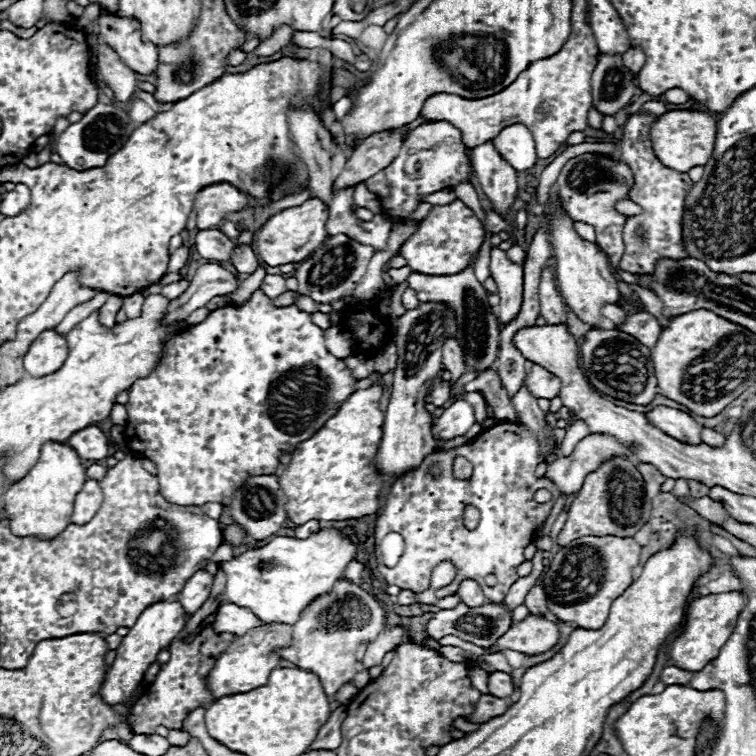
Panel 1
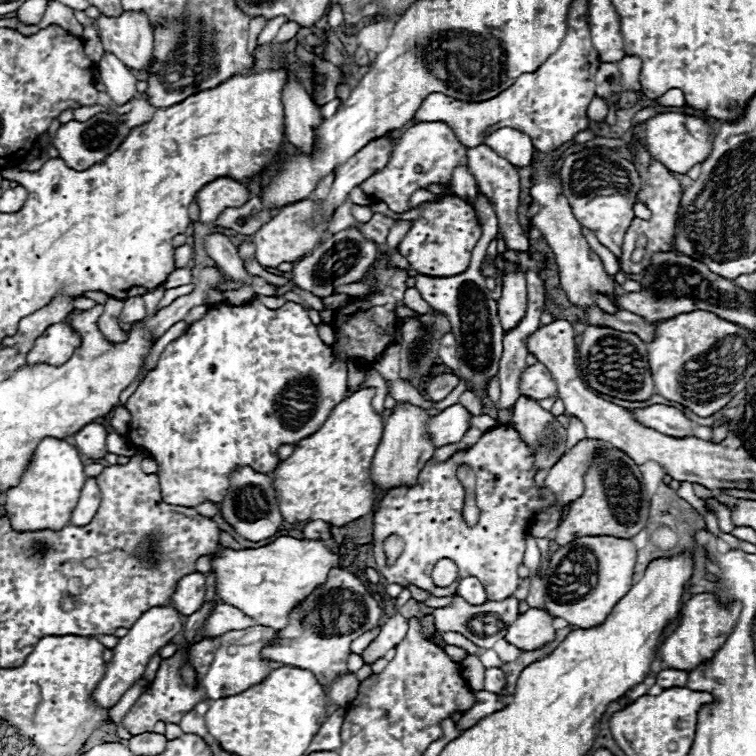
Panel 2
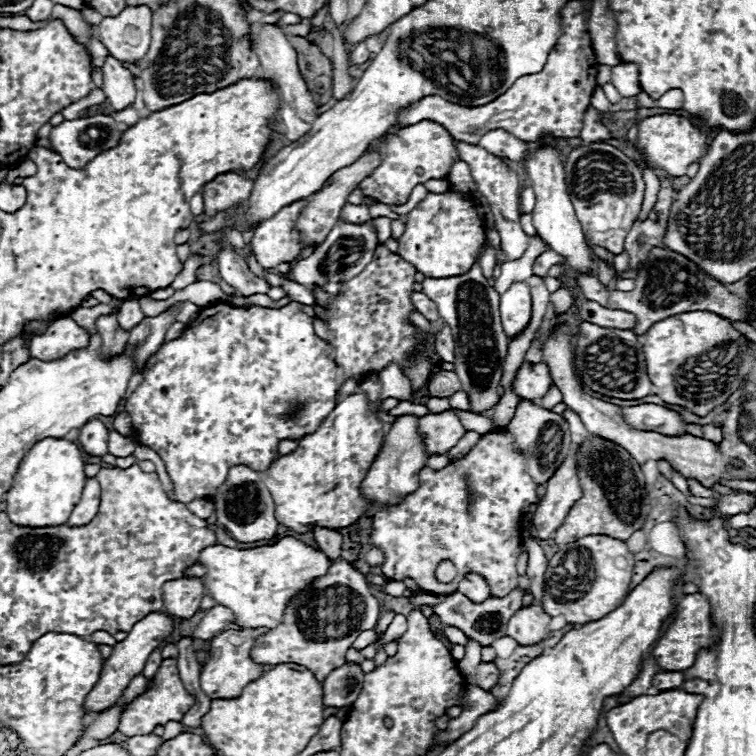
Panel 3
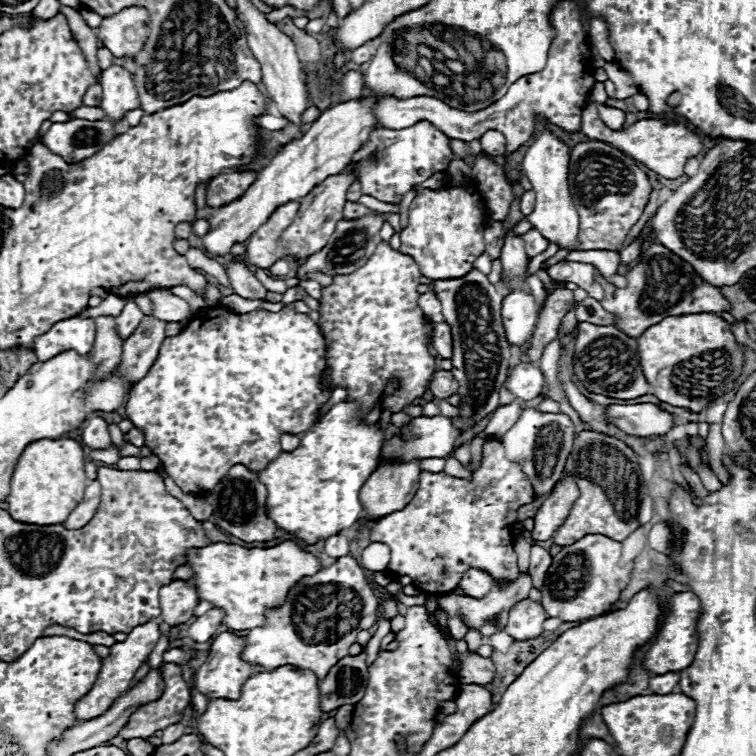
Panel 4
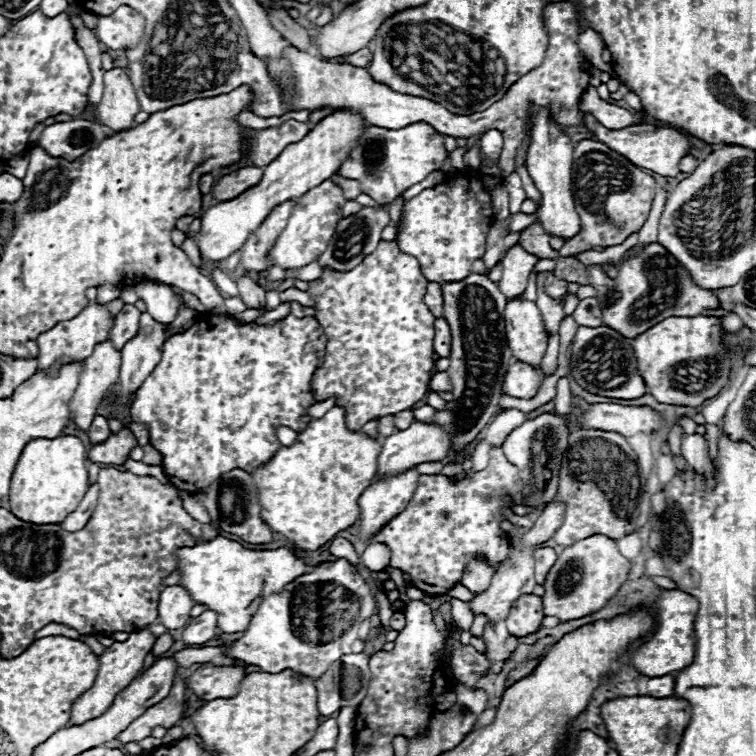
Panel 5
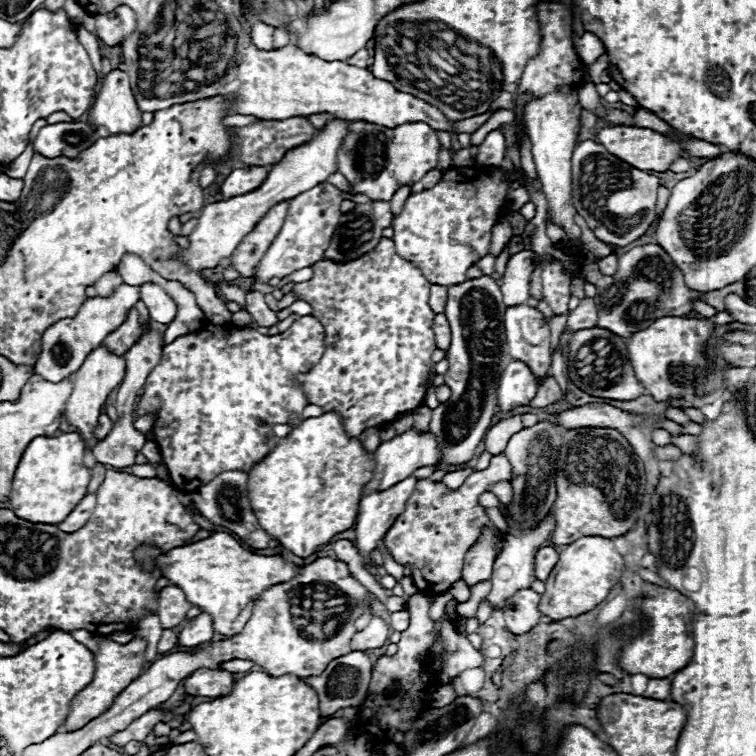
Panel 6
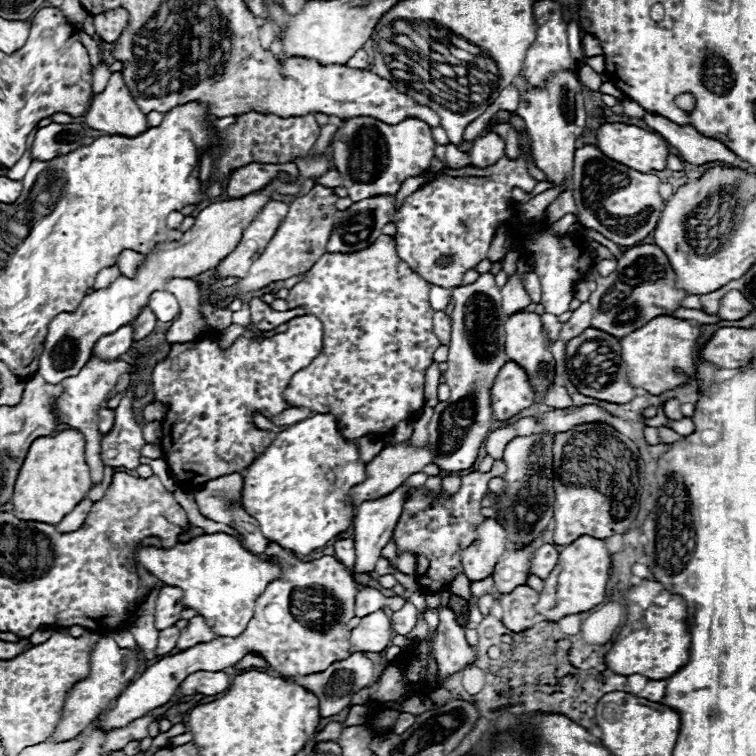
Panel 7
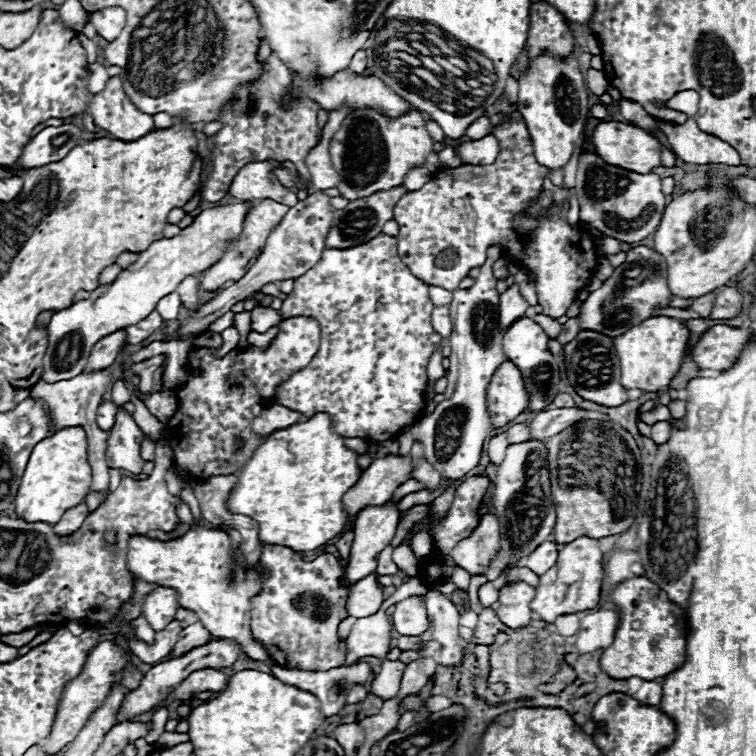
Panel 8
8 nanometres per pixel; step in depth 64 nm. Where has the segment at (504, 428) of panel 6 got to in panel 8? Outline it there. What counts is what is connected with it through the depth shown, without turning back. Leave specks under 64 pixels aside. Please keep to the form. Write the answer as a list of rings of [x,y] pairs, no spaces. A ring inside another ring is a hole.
[[[498,434],[490,440],[488,444],[488,458],[492,464],[500,464],[504,460],[504,452],[508,448],[508,442],[506,442],[506,434]]]

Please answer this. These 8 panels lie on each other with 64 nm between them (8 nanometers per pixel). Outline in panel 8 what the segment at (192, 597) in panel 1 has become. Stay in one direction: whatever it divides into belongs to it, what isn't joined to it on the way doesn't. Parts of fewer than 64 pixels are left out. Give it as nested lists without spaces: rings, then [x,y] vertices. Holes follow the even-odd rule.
[[[162,586],[154,588],[142,600],[142,616],[156,632],[164,630],[174,620],[174,614],[178,608],[180,608],[180,604],[178,604],[176,590],[168,590]]]

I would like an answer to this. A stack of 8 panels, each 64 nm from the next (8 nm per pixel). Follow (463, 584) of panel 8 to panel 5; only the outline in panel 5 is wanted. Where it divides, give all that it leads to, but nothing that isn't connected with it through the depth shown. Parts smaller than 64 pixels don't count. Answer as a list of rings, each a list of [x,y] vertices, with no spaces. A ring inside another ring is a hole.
[[[458,582],[454,588],[450,588],[450,590],[448,590],[448,596],[458,598],[458,600],[462,600],[462,602],[466,602],[466,600],[472,600],[472,598],[474,598],[474,594],[472,594],[466,586],[462,586],[460,582]]]

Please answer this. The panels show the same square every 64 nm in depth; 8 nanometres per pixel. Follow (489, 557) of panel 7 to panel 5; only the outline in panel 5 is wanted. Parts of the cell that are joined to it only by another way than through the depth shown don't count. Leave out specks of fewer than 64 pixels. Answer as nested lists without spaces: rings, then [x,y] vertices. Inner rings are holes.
[[[472,558],[472,562],[468,562],[464,570],[464,578],[460,580],[460,584],[464,584],[470,592],[480,594],[490,586],[492,574],[494,574],[494,568],[488,564],[488,560]]]

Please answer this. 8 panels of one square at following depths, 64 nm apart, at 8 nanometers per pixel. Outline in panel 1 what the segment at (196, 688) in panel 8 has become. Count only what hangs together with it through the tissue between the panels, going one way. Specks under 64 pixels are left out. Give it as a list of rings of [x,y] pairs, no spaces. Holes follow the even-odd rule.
[[[264,624],[264,626],[258,626],[256,630],[248,630],[248,634],[242,634],[242,636],[234,634],[234,640],[228,644],[228,650],[216,660],[208,676],[208,688],[212,696],[222,698],[230,694],[248,692],[256,686],[264,686],[268,682],[270,672],[278,668],[280,658],[274,654],[274,650],[290,646],[290,640],[292,640],[290,630],[292,626],[288,624]]]

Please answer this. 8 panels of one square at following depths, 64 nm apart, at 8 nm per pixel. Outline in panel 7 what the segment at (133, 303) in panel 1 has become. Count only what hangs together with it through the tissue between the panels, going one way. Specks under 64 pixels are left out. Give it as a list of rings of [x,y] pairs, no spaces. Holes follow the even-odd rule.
[[[122,326],[120,330],[100,338],[100,342],[96,342],[94,350],[92,350],[92,356],[98,356],[100,360],[116,360],[120,354],[124,354],[132,344],[134,344],[134,338],[132,338],[132,326]]]

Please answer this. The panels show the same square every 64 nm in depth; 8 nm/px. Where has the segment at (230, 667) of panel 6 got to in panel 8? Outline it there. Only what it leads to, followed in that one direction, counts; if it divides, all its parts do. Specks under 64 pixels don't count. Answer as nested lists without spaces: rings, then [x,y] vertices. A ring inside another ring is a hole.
[[[264,661],[271,673],[284,684],[296,686],[304,692],[314,694],[322,704],[324,716],[334,716],[346,706],[346,690],[350,684],[366,682],[370,676],[370,666],[366,662],[356,662],[352,666],[338,666],[324,672],[314,670],[286,670],[280,666],[270,666]]]

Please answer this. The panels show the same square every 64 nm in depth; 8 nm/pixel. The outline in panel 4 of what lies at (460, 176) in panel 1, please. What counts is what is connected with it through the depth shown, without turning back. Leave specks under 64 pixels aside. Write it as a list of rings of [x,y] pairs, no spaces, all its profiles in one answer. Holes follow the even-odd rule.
[[[418,122],[402,130],[372,130],[368,142],[352,158],[354,162],[362,164],[362,192],[380,202],[398,204],[408,190],[430,178],[434,172],[444,172],[448,168],[450,160],[454,158],[448,140],[450,138],[438,128],[434,128],[430,122]]]

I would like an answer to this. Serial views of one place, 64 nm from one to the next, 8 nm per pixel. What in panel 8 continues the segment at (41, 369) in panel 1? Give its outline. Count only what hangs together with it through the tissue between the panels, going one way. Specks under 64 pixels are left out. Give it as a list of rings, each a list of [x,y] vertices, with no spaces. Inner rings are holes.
[[[250,202],[204,210],[200,216],[194,218],[194,224],[180,230],[178,236],[156,240],[148,250],[142,250],[138,254],[138,260],[128,270],[122,270],[112,284],[96,288],[90,298],[80,300],[68,310],[60,310],[58,314],[54,314],[48,326],[48,350],[44,354],[42,380],[52,384],[64,378],[78,376],[86,366],[92,346],[100,338],[114,334],[116,330],[124,330],[126,326],[138,324],[152,310],[156,310],[158,300],[174,292],[186,276],[210,268],[226,250],[228,240],[234,240],[242,232],[242,222],[248,208]]]

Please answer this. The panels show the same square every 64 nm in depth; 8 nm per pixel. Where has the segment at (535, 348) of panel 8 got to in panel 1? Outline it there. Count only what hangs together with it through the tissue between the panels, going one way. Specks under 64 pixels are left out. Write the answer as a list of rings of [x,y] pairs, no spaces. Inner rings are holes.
[[[504,252],[494,254],[490,262],[490,276],[496,280],[500,304],[498,318],[502,326],[512,322],[522,308],[522,292],[524,292],[524,268],[510,262]]]

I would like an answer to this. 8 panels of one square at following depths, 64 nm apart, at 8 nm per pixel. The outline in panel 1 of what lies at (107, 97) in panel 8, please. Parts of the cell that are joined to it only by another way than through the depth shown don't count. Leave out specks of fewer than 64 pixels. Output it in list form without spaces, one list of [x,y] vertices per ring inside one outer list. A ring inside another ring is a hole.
[[[98,38],[98,66],[104,82],[114,92],[114,98],[118,102],[128,102],[138,84],[136,72],[130,70],[120,60],[120,56],[112,48],[108,48],[100,38]]]

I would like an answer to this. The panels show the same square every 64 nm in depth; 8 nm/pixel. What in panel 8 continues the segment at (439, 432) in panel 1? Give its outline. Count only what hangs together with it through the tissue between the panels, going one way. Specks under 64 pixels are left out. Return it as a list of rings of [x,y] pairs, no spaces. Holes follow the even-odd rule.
[[[386,456],[376,458],[368,470],[362,472],[360,482],[352,486],[344,498],[342,506],[348,518],[354,518],[366,506],[382,506],[392,496],[394,490],[408,480],[410,458],[408,456]]]

